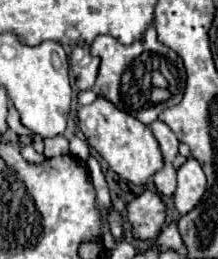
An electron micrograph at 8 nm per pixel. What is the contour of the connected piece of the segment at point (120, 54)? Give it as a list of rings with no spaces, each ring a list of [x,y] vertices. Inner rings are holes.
[[[152,30],[148,32],[148,42],[138,40],[130,46],[120,44],[112,36],[98,36],[92,42],[90,50],[92,50],[92,54],[98,54],[102,58],[100,70],[98,70],[98,80],[92,90],[98,96],[108,98],[120,110],[130,112],[142,124],[152,124],[162,110],[166,110],[182,100],[182,92],[186,88],[186,70],[184,70],[182,58],[174,50],[160,44],[160,40],[156,38],[156,32],[152,32]],[[158,70],[162,70],[162,78],[164,78],[162,86],[170,92],[170,98],[164,102],[152,102],[152,90],[160,88],[154,84],[154,74],[158,74]]]

